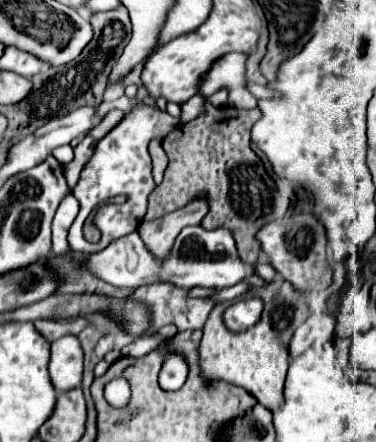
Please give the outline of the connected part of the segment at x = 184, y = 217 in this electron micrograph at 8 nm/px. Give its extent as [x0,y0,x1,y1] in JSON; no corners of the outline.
[138,199,210,259]

